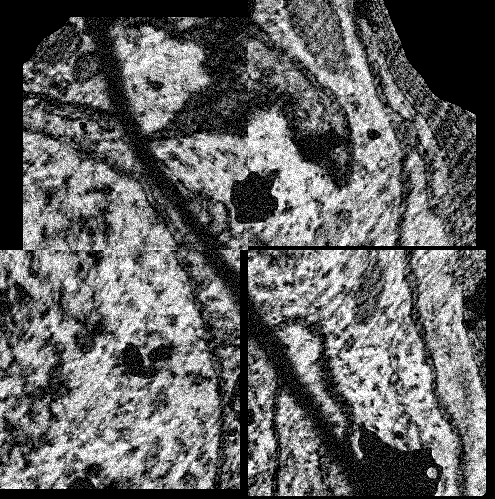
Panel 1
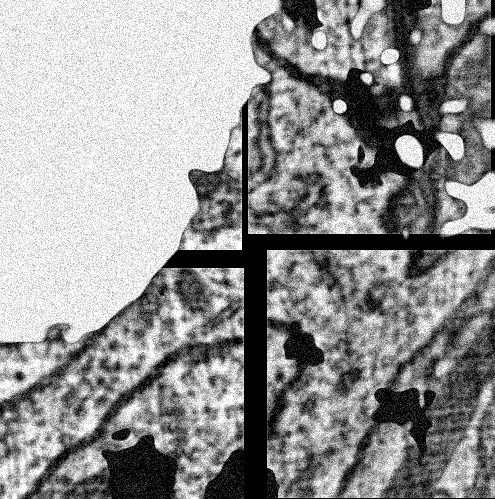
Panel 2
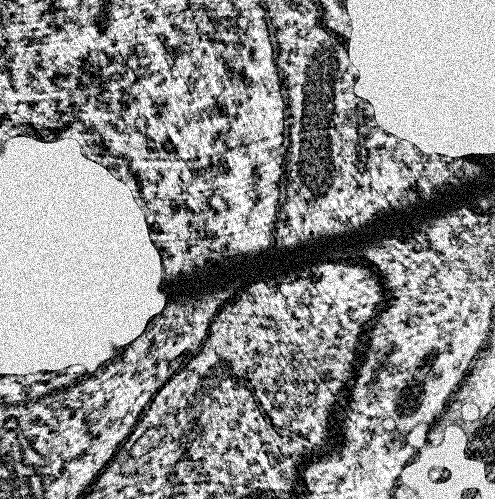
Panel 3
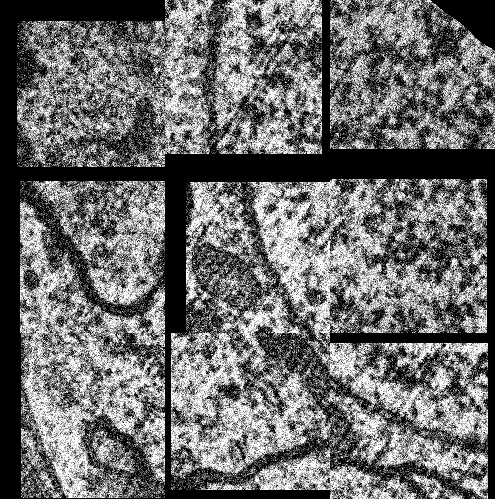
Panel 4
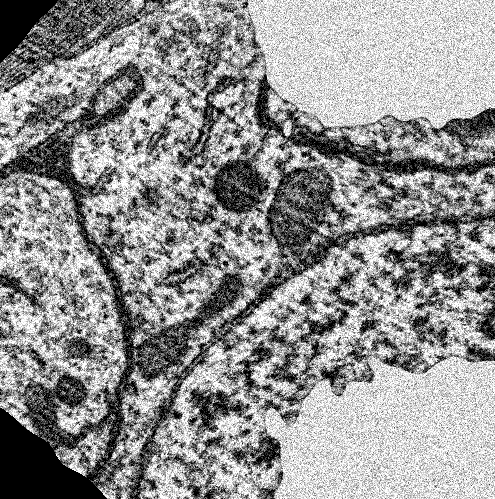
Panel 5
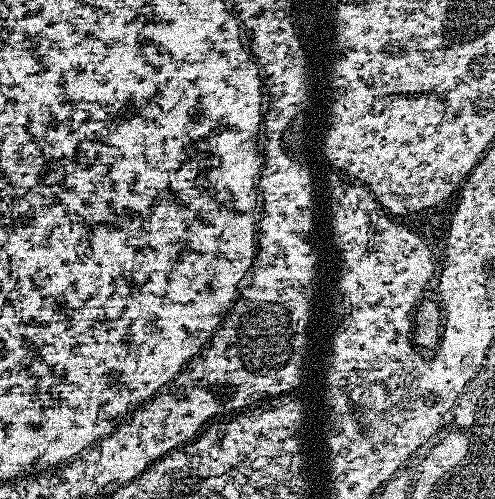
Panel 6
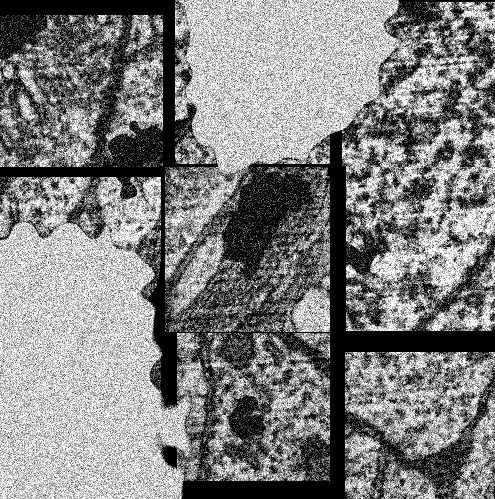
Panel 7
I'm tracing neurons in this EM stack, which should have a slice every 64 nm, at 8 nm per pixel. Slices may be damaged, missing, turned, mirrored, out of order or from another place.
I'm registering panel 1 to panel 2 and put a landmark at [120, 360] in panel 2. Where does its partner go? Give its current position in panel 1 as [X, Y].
[252, 392]

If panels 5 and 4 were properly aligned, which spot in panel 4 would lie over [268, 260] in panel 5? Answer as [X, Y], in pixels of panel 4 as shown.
[269, 320]

